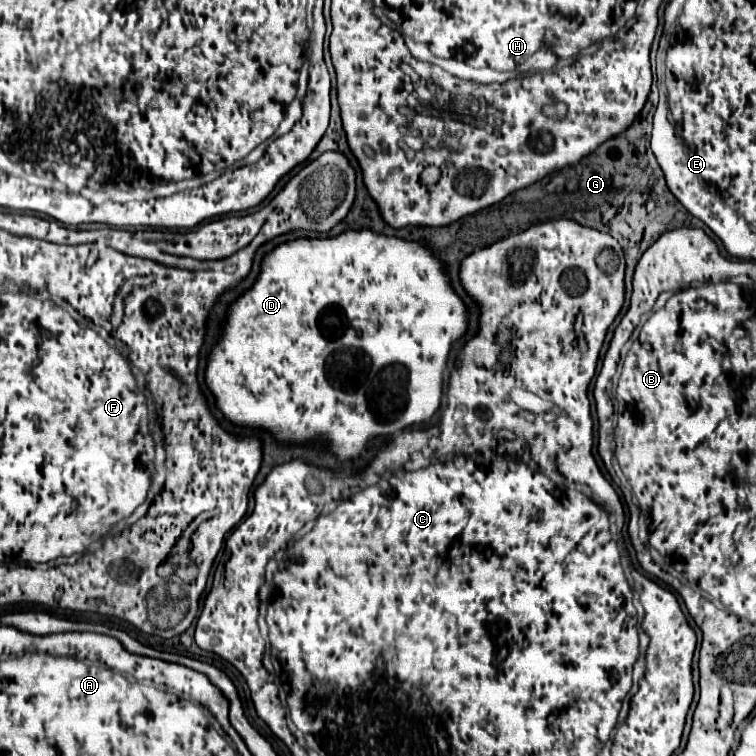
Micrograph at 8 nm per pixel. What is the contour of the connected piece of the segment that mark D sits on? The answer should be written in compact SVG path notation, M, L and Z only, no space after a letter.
M369 229L347 231L333 239L297 239L297 241L283 243L275 247L263 259L261 269L263 271L259 273L255 285L231 305L227 321L223 325L223 335L219 339L219 345L213 349L207 363L207 371L205 371L205 379L217 399L217 407L223 411L223 415L231 423L237 423L243 427L267 429L277 439L289 441L289 443L323 437L327 439L329 449L339 459L353 459L361 451L365 451L369 437L393 435L399 429L403 431L415 423L429 421L435 415L435 411L441 405L441 379L443 379L443 369L449 357L449 349L451 349L451 343L465 333L467 309L463 301L455 295L455 291L449 287L443 265L435 259L433 251L425 247L425 243L413 243L413 241L405 241L397 237L383 237Z

